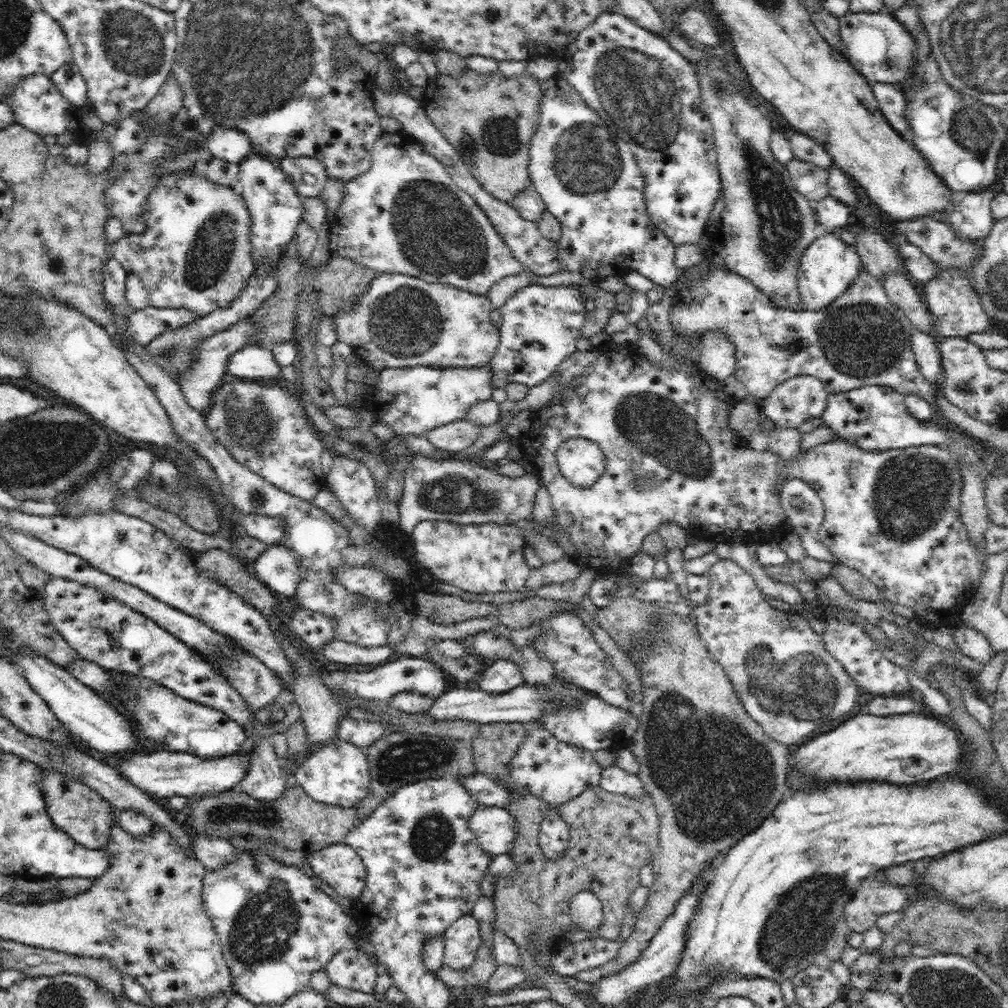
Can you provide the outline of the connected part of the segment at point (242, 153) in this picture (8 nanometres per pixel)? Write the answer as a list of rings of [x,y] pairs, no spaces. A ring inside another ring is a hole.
[[[222,126],[210,131],[204,145],[216,158],[236,164],[255,152],[248,135],[238,129],[226,129]]]

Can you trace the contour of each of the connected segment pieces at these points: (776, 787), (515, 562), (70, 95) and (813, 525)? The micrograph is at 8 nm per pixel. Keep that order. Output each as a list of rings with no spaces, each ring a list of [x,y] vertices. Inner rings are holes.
[[[620,594],[614,601],[610,601],[604,608],[598,608],[595,615],[595,620],[598,622],[601,628],[603,628],[616,642],[617,646],[625,652],[634,662],[634,665],[640,670],[640,680],[642,686],[644,712],[639,718],[638,730],[632,740],[632,746],[630,751],[634,754],[638,765],[640,765],[640,771],[637,775],[644,785],[644,790],[650,795],[654,808],[660,817],[660,830],[659,832],[659,854],[651,860],[651,867],[653,868],[653,883],[649,886],[649,897],[646,902],[646,906],[635,915],[634,928],[632,934],[622,942],[620,942],[620,948],[617,952],[614,952],[614,958],[608,960],[606,964],[591,968],[582,972],[579,972],[574,978],[577,981],[584,983],[598,983],[603,976],[612,976],[618,972],[622,972],[624,968],[628,968],[630,964],[634,964],[638,958],[642,955],[642,952],[648,948],[650,941],[656,934],[656,931],[662,926],[663,922],[674,912],[676,905],[680,898],[687,893],[691,886],[697,881],[697,878],[701,875],[701,872],[708,868],[714,863],[715,858],[722,853],[730,850],[736,843],[738,843],[744,836],[752,834],[759,826],[772,814],[772,811],[776,808],[776,805],[784,800],[786,795],[789,793],[787,786],[787,777],[791,772],[791,760],[790,752],[788,752],[788,746],[786,744],[780,744],[772,737],[764,733],[764,730],[760,727],[760,724],[756,723],[744,709],[744,704],[739,700],[736,691],[734,690],[733,684],[728,680],[724,669],[718,664],[718,661],[713,658],[710,651],[705,647],[704,641],[701,640],[701,636],[697,631],[696,624],[691,621],[688,616],[683,618],[681,615],[674,613],[670,609],[670,605],[665,603],[657,603],[652,601],[638,601],[635,597],[627,594]]]
[[[422,520],[414,527],[411,537],[415,560],[423,569],[429,570],[431,578],[473,593],[492,593],[498,596],[517,595],[516,598],[524,596],[526,579],[531,569],[524,559],[523,550],[526,542],[523,525],[498,524],[496,522],[463,525],[445,520]]]
[[[73,62],[63,64],[50,77],[69,103],[72,103],[74,106],[86,104],[87,84],[79,68]]]
[[[786,482],[780,490],[779,501],[787,522],[800,536],[807,556],[836,565],[839,560],[818,539],[818,530],[825,514],[818,493],[807,482]]]

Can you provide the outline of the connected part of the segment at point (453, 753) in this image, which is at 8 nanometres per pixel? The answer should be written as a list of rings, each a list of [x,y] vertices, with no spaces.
[[[392,732],[376,740],[368,749],[367,762],[371,782],[369,793],[357,804],[357,820],[368,818],[380,804],[387,798],[394,796],[394,793],[402,786],[414,784],[420,780],[432,780],[440,778],[464,779],[469,775],[477,773],[474,759],[472,759],[472,748],[462,740],[452,738],[426,738],[426,734],[408,734],[408,732]]]

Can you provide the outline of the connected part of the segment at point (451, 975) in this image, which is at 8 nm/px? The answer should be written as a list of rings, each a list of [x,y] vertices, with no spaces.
[[[480,944],[478,952],[476,952],[476,960],[470,968],[462,968],[462,970],[454,970],[449,966],[442,965],[437,970],[437,978],[440,978],[449,988],[456,987],[486,987],[491,980],[492,974],[498,966],[496,959],[490,953],[486,944]]]

